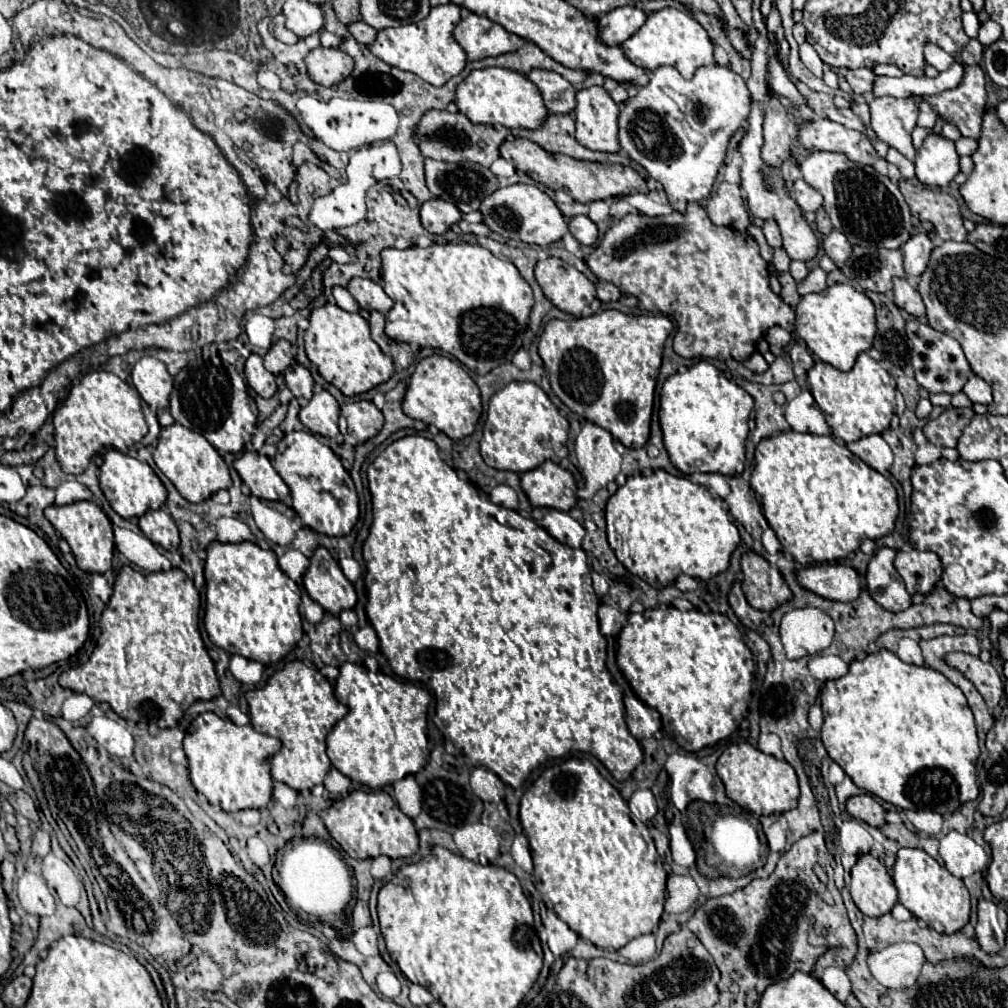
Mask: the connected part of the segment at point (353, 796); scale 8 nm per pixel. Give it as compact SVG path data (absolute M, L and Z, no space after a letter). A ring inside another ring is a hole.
M351 791L345 799L339 799L329 809L325 809L321 813L321 819L331 837L353 859L371 859L379 855L397 859L397 857L411 857L417 851L417 831L413 827L413 821L397 807L397 803L385 791Z

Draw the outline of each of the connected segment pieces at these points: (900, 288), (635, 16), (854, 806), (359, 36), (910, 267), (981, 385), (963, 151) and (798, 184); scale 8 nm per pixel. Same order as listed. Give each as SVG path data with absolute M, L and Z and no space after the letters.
M893 279L895 285L895 303L897 307L905 309L909 315L915 317L925 317L925 303L921 299L921 293L917 287L907 283L905 279Z
M633 5L617 7L609 13L605 13L599 19L603 43L621 45L623 41L627 41L631 35L635 35L641 29L645 19L647 19L647 13L643 9L633 7Z
M869 793L863 795L855 795L847 801L847 813L855 819L865 821L871 827L883 827L885 821L885 809L877 803L875 797L871 797Z
M363 21L351 23L351 25L347 25L347 27L349 27L351 35L353 35L359 43L371 45L371 43L375 43L375 39L377 39L377 29L369 27L369 25L367 25L367 23L363 23Z
M919 233L913 235L903 247L903 255L905 255L905 271L909 277L919 277L931 257L931 251L935 249L935 243L927 237L927 233Z
M971 375L969 381L963 387L963 393L973 401L973 403L983 403L989 405L993 401L993 393L991 387L979 377L979 375Z
M961 137L955 143L957 143L959 155L973 155L977 151L977 147L979 147L977 139L973 139L973 137Z
M797 179L793 183L793 197L803 211L817 211L823 207L823 197L819 195L819 191L805 183L803 179Z

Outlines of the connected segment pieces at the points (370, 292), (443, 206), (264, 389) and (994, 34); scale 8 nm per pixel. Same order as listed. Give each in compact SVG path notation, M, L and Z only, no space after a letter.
M355 277L355 279L349 281L347 291L353 295L353 299L359 303L361 309L387 313L393 307L393 301L387 297L383 287L377 285L375 281L371 281L371 279Z
M429 199L421 205L421 223L429 233L441 235L459 221L461 221L461 211L449 201Z
M249 355L247 363L245 363L245 377L247 383L253 391L257 391L263 399L269 399L275 395L277 391L277 383L275 383L275 375L269 373L263 367L263 359L259 355Z
M985 21L983 25L981 25L981 29L979 29L979 35L977 35L977 39L981 41L981 45L991 45L991 43L995 43L997 39L1001 39L1001 27L995 23L995 21Z

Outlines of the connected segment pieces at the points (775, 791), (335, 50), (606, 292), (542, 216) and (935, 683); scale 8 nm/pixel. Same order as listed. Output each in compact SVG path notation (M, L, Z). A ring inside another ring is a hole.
M747 741L729 745L719 761L717 761L717 775L721 777L727 797L737 801L741 807L753 811L755 815L781 815L783 811L795 809L799 801L799 783L795 769L783 759L775 759L767 755Z
M317 47L307 55L305 63L309 77L325 87L341 83L351 75L355 67L353 59L339 47Z
M599 281L597 283L597 297L601 301L617 301L621 297L621 291L617 285L607 283L607 281Z
M509 185L503 189L497 189L493 195L489 195L489 199L485 199L485 203L481 203L481 213L485 215L485 223L499 235L507 237L507 239L517 239L529 245L551 245L561 241L561 237L565 233L569 233L569 225L563 217L563 213L559 211L559 207L555 205L555 201L541 191L535 185Z
M881 649L877 653L869 653L863 661L853 661L849 665L847 675L833 679L833 681L827 681L823 685L821 711L823 711L821 741L823 741L829 757L841 765L841 769L853 779L853 783L857 787L877 795L879 799L883 799L887 803L893 803L901 809L913 809L913 811L925 809L925 811L937 811L937 813L953 813L959 805L963 805L971 799L977 799L979 787L977 787L977 767L975 765L977 765L977 757L979 757L979 739L977 739L977 731L975 731L975 719L973 719L973 713L969 711L969 705L967 705L963 691L957 685L953 685L945 675L941 675L939 671L935 671L927 665L917 667L917 665L903 663L895 653L891 653L887 649Z

